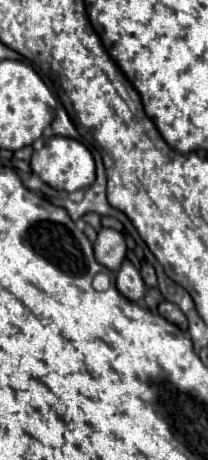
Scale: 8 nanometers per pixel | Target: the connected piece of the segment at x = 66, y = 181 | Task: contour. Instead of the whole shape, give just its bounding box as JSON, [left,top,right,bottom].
[30,137,96,191]

